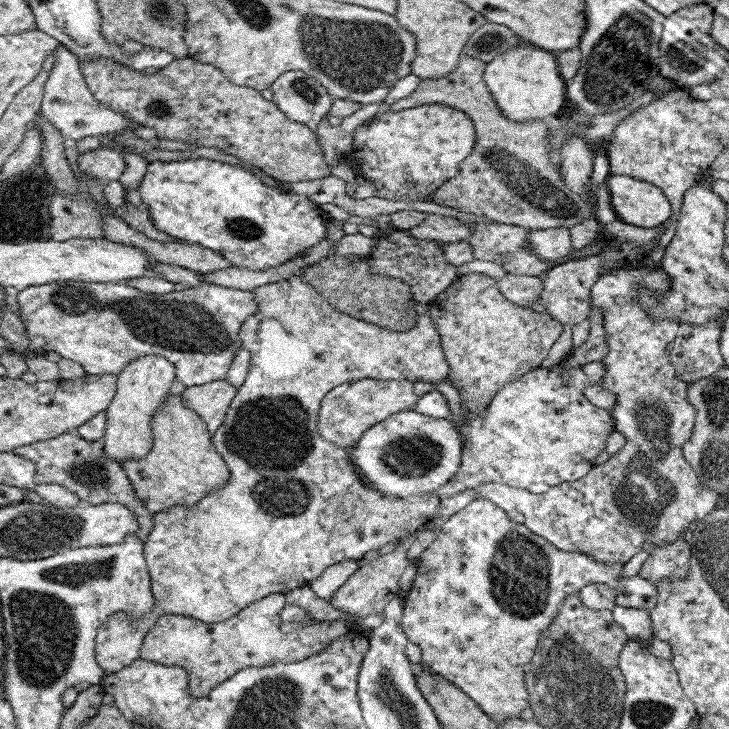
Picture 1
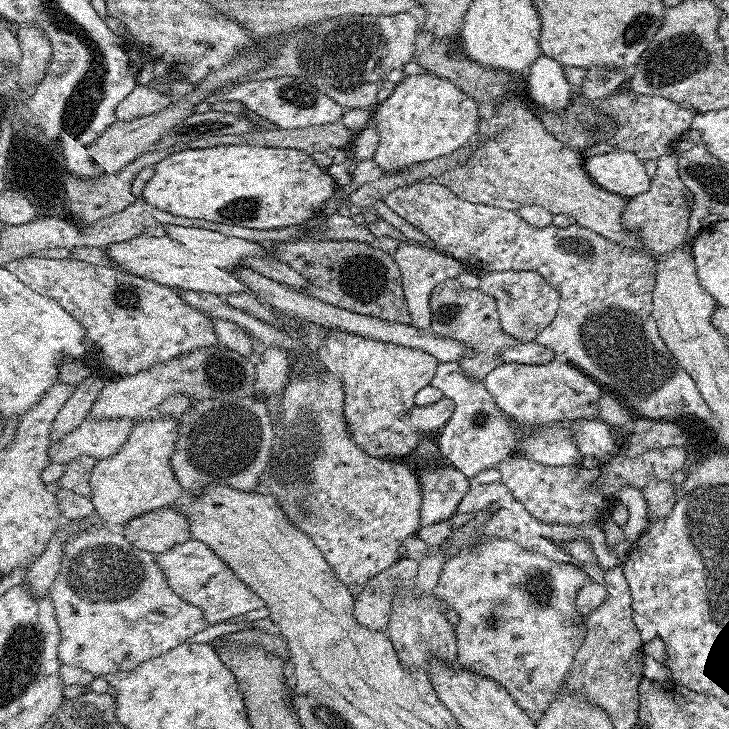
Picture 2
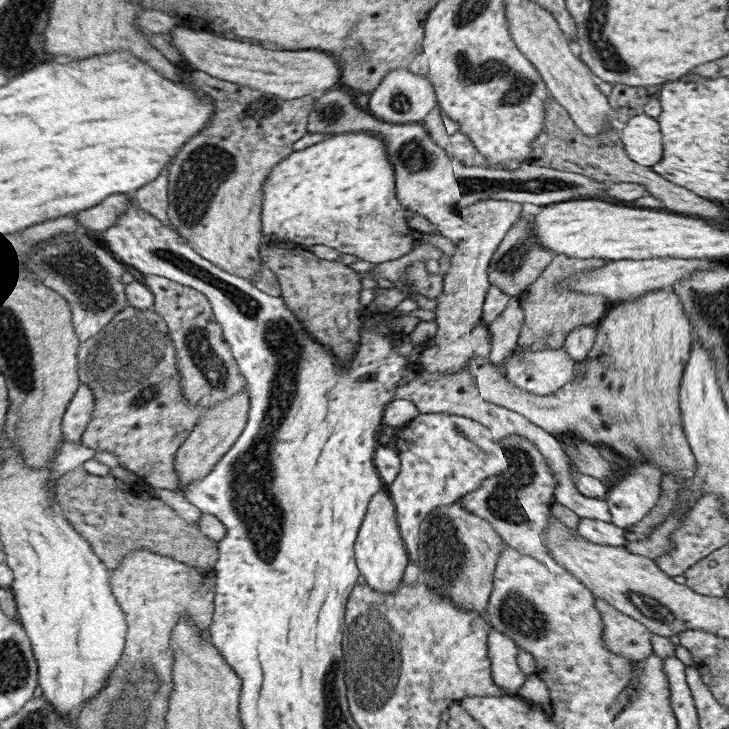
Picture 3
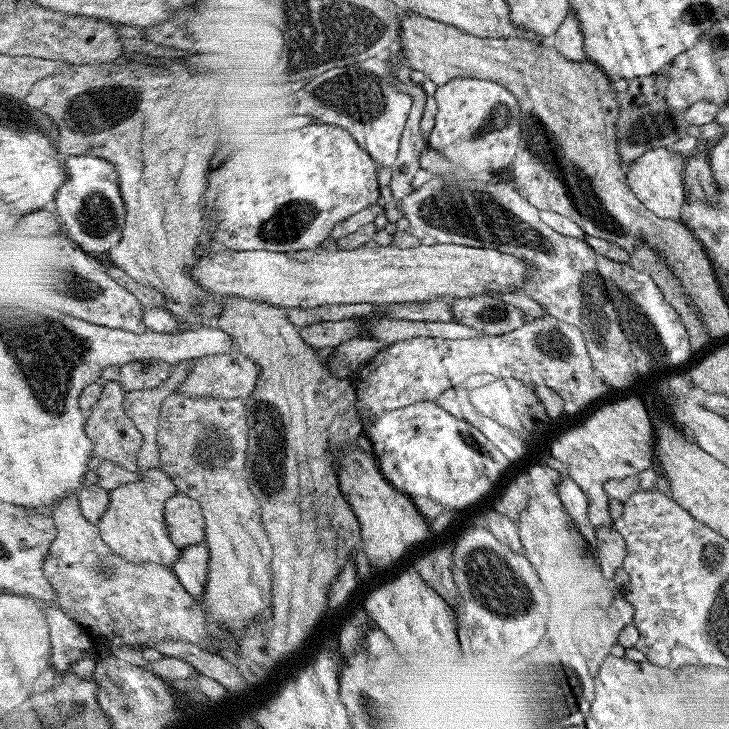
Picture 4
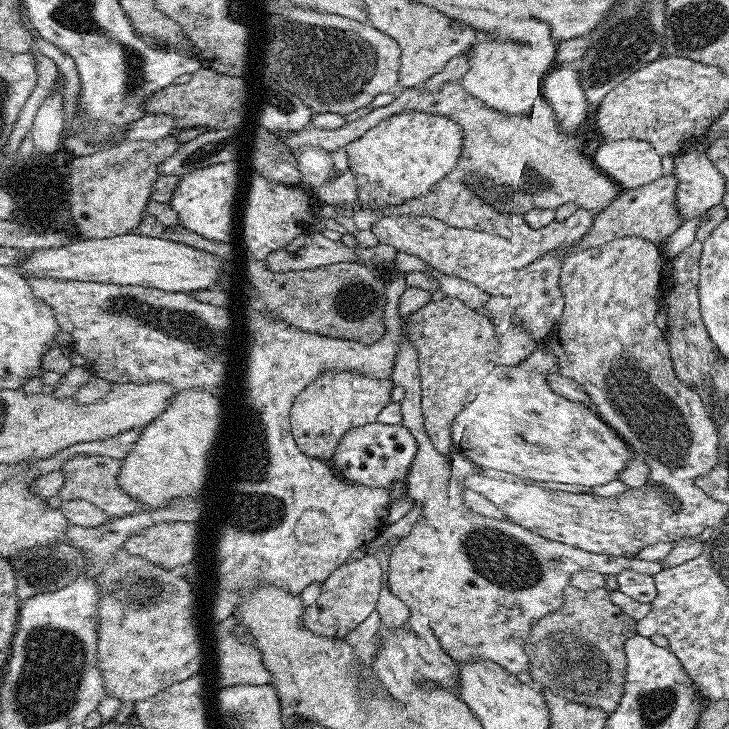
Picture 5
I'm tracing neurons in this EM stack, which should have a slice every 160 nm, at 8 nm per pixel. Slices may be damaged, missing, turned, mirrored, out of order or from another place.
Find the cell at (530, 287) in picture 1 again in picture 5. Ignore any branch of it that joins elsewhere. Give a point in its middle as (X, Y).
(471, 296)

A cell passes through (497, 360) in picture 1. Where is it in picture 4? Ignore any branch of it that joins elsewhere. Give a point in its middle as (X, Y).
(483, 313)

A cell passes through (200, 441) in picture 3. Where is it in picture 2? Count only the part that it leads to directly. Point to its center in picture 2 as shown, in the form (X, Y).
(152, 532)

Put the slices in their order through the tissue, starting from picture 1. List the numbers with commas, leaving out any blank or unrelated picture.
1, 5, 2, 4, 3

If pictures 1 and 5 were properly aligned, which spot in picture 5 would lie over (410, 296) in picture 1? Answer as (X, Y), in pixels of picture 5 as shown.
(382, 309)

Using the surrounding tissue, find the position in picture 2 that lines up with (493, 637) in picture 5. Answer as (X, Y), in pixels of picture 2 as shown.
(517, 679)

